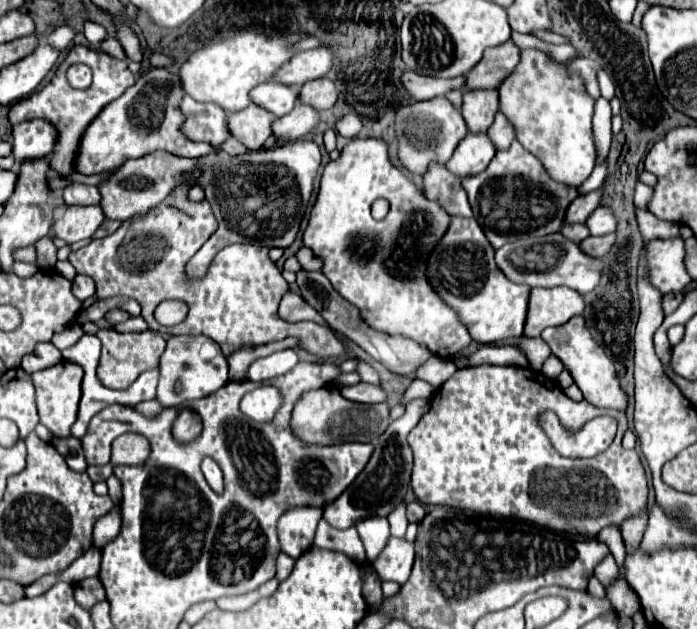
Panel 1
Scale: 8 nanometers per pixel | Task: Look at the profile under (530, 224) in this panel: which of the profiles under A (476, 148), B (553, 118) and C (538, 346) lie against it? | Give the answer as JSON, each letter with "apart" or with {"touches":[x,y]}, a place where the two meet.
{"A":{"touches":[483,169]},"B":{"touches":[543,165]},"C":"apart"}

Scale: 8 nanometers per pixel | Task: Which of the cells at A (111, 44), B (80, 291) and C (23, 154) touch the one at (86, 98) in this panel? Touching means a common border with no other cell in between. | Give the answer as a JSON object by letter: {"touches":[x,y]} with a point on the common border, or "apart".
{"A":{"touches":[112,56]},"B":"apart","C":{"touches":[44,121]}}

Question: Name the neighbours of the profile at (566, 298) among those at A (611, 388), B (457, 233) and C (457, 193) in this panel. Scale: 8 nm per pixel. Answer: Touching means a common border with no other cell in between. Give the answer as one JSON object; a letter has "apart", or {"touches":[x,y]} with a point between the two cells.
{"A":{"touches":[560,325]},"B":{"touches":[526,311]},"C":"apart"}

